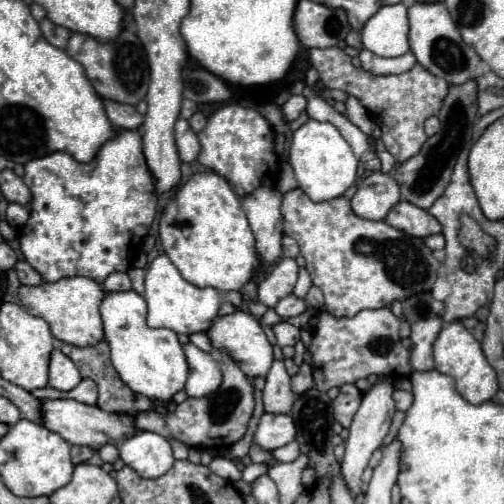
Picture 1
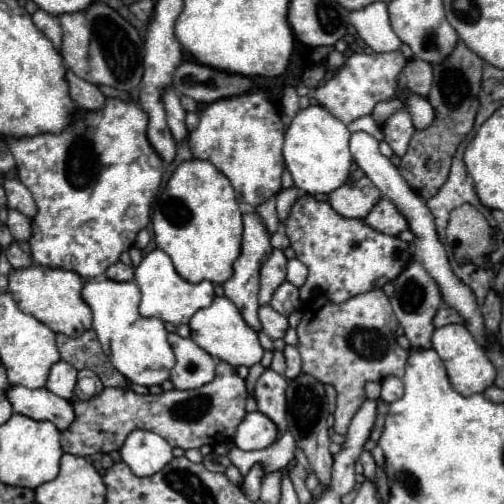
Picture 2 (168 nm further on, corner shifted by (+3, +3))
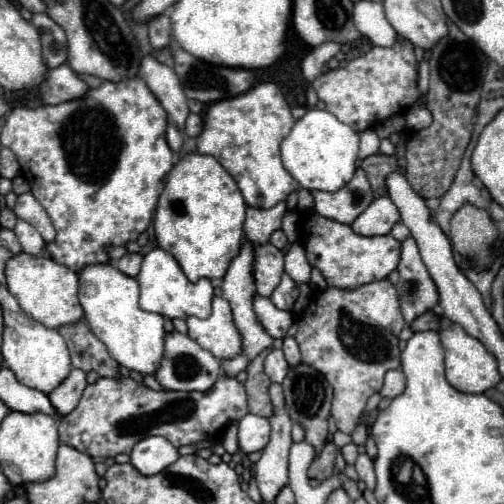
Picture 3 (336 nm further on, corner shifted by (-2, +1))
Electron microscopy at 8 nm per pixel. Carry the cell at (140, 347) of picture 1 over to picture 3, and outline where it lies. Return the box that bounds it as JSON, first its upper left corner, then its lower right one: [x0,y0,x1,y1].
[80,264,164,374]

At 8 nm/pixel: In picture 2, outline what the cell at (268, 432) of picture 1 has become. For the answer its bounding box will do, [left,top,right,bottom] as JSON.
[233,412,277,450]

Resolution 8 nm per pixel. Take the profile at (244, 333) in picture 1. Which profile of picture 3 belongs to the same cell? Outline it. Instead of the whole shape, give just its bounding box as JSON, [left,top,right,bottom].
[188,296,242,360]

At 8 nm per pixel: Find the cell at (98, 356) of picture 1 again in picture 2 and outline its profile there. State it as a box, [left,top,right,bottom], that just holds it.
[57,328,127,388]

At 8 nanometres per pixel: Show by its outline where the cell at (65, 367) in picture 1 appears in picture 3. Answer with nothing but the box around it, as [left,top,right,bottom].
[48,370,86,416]

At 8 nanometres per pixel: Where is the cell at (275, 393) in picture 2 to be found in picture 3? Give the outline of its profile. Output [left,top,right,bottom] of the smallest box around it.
[254,384,292,502]

